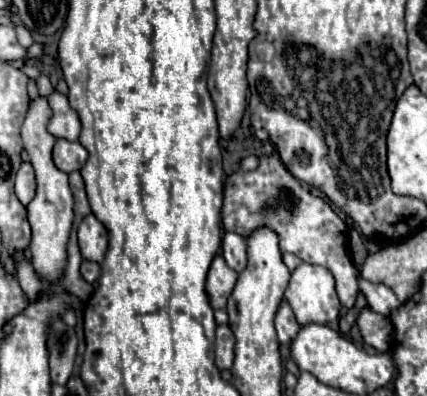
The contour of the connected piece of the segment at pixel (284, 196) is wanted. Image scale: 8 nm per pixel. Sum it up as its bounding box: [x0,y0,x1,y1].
[222,155,402,315]

